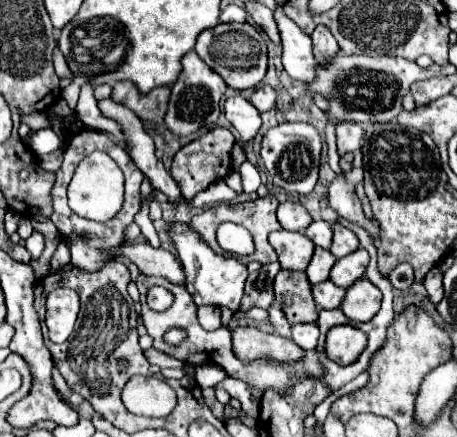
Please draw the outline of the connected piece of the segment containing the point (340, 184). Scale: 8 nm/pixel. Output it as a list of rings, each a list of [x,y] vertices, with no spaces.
[[[358,150],[354,153],[353,170],[347,172],[345,176],[337,176],[333,180],[333,184],[329,186],[329,204],[341,218],[365,228],[373,236],[373,240],[377,240],[379,222],[367,220],[367,216],[363,214],[363,208],[361,208],[361,202],[355,194],[355,186],[363,180],[364,171],[362,152]]]

